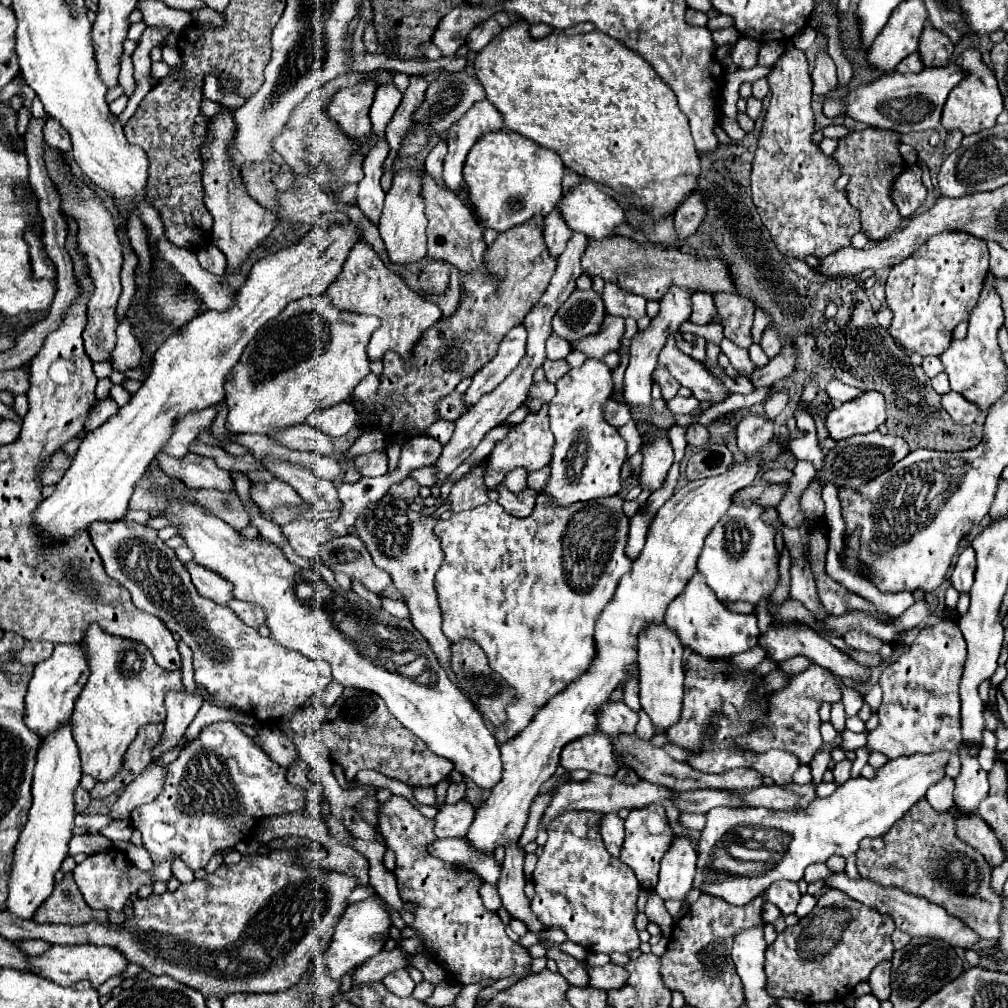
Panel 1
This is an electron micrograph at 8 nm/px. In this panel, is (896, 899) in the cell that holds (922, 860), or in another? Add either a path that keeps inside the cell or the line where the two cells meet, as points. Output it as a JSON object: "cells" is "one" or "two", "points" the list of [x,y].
{"cells":"two","points":[[864,877],[876,881],[879,885],[883,885],[884,888],[897,888],[902,890],[902,892],[923,896],[926,900],[936,904]]}

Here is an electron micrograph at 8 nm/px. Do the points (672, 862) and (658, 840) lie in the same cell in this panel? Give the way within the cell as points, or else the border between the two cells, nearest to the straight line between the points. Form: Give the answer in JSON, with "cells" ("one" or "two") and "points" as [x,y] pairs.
{"cells":"two","points":[[654,891],[654,888],[656,887],[656,884],[659,880],[660,862],[662,861],[664,854],[668,852],[668,850],[673,846],[675,835]]}

